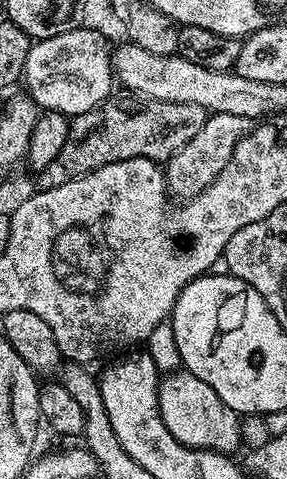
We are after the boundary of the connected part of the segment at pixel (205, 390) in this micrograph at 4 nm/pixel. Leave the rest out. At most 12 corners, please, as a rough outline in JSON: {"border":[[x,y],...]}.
{"border":[[160,378],[167,431],[192,449],[236,454],[242,418],[203,379]]}

